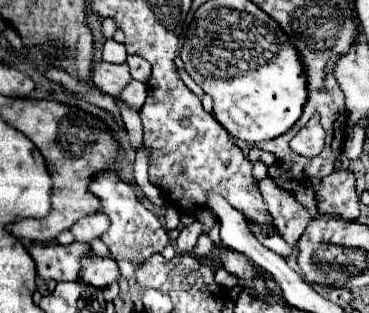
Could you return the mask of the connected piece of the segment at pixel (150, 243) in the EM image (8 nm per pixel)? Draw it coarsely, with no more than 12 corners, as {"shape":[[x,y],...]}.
{"shape":[[114,171],[94,175],[102,235],[132,285],[132,265],[168,245],[160,219]]}

